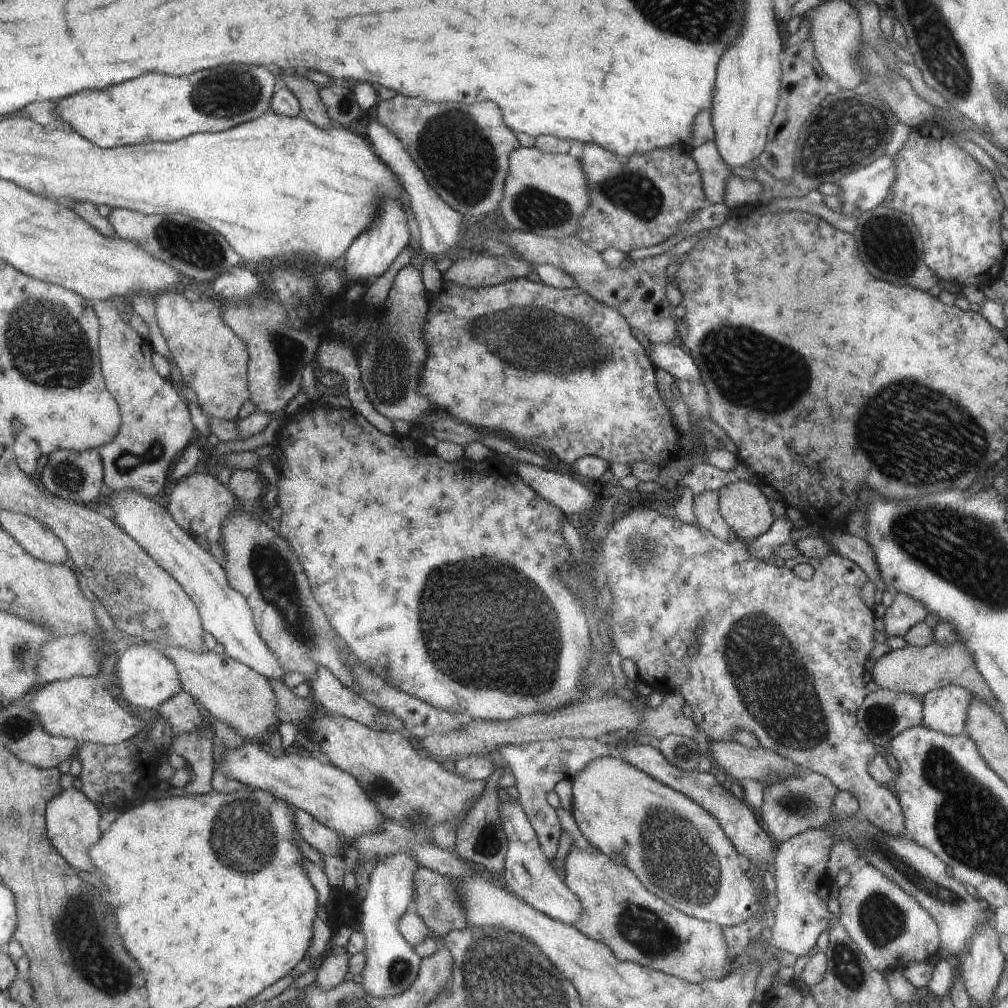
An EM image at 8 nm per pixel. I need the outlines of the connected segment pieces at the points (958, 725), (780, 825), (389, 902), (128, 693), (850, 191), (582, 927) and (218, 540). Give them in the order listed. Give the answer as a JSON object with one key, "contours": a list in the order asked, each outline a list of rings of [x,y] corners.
{"contours":[[[[956,685],[930,691],[921,698],[923,717],[920,725],[945,735],[965,735],[971,696],[969,690]]],[[[810,771],[800,777],[788,777],[763,787],[761,814],[758,816],[774,843],[790,840],[807,830],[824,827],[835,820],[833,804],[839,791],[831,780],[817,772]]],[[[408,855],[384,857],[372,871],[363,901],[358,906],[357,925],[364,934],[366,956],[360,986],[379,999],[389,999],[406,992],[419,975],[421,958],[414,952],[399,929],[402,915],[413,908],[413,872],[420,865]]],[[[130,646],[124,654],[116,660],[116,672],[114,672],[114,680],[116,680],[116,688],[118,688],[118,698],[122,700],[124,705],[133,709],[156,709],[168,698],[172,698],[178,694],[181,687],[176,666],[158,650],[150,648],[150,646]]],[[[886,155],[872,161],[868,166],[849,172],[835,182],[836,186],[842,190],[842,194],[837,196],[842,202],[841,212],[846,216],[850,216],[856,211],[865,213],[882,205],[895,178],[895,162],[892,157],[887,157]]],[[[572,846],[565,857],[564,870],[564,882],[578,897],[583,908],[573,925],[587,937],[608,945],[617,959],[635,962],[694,984],[706,979],[722,979],[734,962],[734,959],[728,958],[720,925],[688,916],[677,908],[670,908],[667,902],[648,892],[626,865],[612,862],[602,851],[591,852]]],[[[192,473],[188,478],[184,478],[184,480],[178,480],[175,485],[169,486],[169,493],[170,493],[170,501],[168,502],[168,512],[172,515],[172,518],[174,518],[174,522],[182,528],[182,530],[188,531],[188,534],[191,535],[197,543],[199,543],[206,552],[210,552],[212,556],[219,562],[224,562],[224,540],[222,540],[222,524],[224,524],[224,520],[236,510],[236,508],[240,508],[242,506],[242,510],[244,510],[243,504],[238,501],[235,496],[227,489],[227,485],[224,485],[218,481],[218,479],[211,475],[203,475],[202,473]]]]}

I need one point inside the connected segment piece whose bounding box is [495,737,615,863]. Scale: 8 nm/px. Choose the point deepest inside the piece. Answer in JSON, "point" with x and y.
{"point":[537,767]}

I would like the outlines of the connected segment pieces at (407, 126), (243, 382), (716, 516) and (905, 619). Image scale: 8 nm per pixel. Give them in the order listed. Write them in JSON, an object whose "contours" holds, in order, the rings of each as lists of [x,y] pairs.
{"contours":[[[[397,93],[376,105],[376,121],[403,142],[428,184],[452,210],[476,216],[499,208],[508,155],[520,144],[514,131],[504,124],[496,104],[431,103]]],[[[180,289],[162,291],[155,298],[156,320],[178,366],[184,385],[191,388],[207,417],[237,420],[238,412],[249,401],[245,342],[221,317],[221,308],[206,298],[188,301]]],[[[706,491],[693,496],[693,511],[702,527],[709,530],[716,538],[724,542],[735,539],[734,532],[726,524],[719,511],[719,494],[717,491]]],[[[900,593],[895,594],[892,605],[884,615],[884,634],[888,640],[892,637],[906,636],[907,632],[919,622],[924,621],[927,610],[919,603]]]]}

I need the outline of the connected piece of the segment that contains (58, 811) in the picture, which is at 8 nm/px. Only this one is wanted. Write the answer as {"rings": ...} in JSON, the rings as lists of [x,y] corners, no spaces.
{"rings":[[[74,788],[64,789],[60,794],[52,797],[45,806],[45,829],[48,840],[53,844],[62,858],[76,870],[85,870],[91,874],[96,874],[92,861],[87,853],[87,848],[98,842],[101,835],[99,828],[101,812],[94,806],[86,795]]]}

